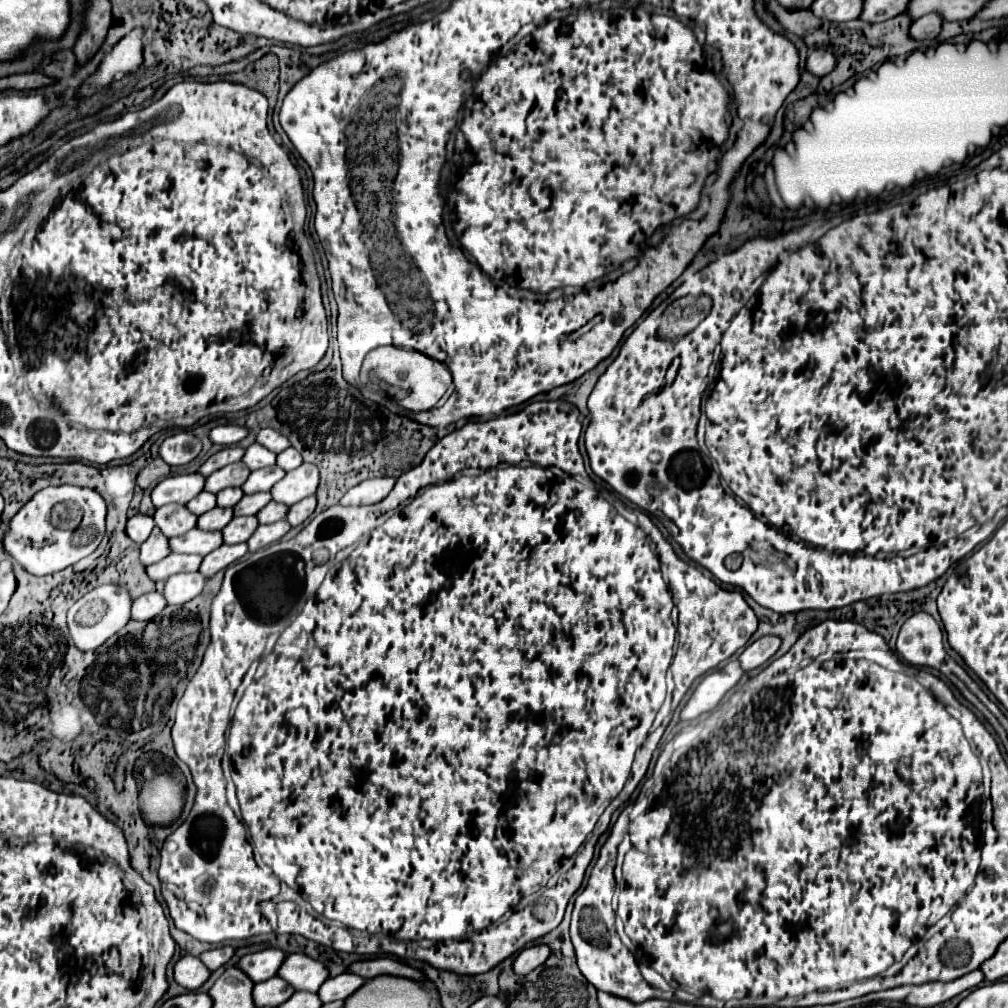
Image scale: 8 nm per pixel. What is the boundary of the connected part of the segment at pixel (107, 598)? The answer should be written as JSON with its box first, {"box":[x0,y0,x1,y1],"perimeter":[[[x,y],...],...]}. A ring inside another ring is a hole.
{"box":[68,584,134,652],"perimeter":[[[102,584],[92,592],[88,592],[86,596],[82,596],[68,612],[68,628],[74,644],[84,652],[96,650],[98,646],[102,646],[110,636],[114,636],[132,620],[130,616],[132,602],[134,600],[130,592],[126,590],[126,586],[120,586],[120,584]]]}

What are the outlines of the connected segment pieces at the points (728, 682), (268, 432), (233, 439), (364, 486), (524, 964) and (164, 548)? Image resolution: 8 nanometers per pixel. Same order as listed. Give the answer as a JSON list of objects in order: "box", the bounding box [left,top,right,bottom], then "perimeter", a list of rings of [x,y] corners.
[{"box":[680,660,744,720],"perimeter":[[[730,660],[724,668],[706,674],[704,680],[692,692],[686,706],[682,708],[680,718],[682,720],[694,720],[700,714],[714,710],[718,706],[718,702],[724,698],[724,694],[728,690],[732,690],[740,682],[742,676],[744,676],[744,670],[738,664],[738,660]]]},{"box":[256,428,290,454],"perimeter":[[[274,428],[260,430],[258,436],[256,436],[256,442],[260,442],[262,446],[270,448],[276,454],[290,448],[290,440],[286,440],[286,436],[282,436],[282,432],[274,432]]]},{"box":[210,424,250,446],"perimeter":[[[224,424],[224,426],[216,426],[210,432],[210,438],[214,444],[222,444],[222,446],[232,446],[238,444],[240,440],[244,440],[250,434],[250,428],[246,426],[238,426],[238,424]]]},{"box":[340,478,396,506],"perimeter":[[[370,478],[360,482],[358,486],[350,488],[344,498],[340,500],[340,504],[350,506],[350,504],[376,504],[380,500],[384,500],[392,488],[396,484],[396,478]]]},{"box":[514,944,550,976],"perimeter":[[[538,944],[538,946],[530,946],[526,950],[522,950],[516,960],[514,960],[514,972],[518,976],[526,976],[528,972],[532,972],[534,968],[538,968],[544,960],[548,960],[550,956],[550,946],[548,944]]]},{"box":[140,526,170,566],"perimeter":[[[154,526],[150,538],[144,544],[140,544],[140,560],[142,560],[144,566],[150,566],[150,564],[162,560],[168,554],[170,554],[168,538],[160,532],[158,526]]]}]

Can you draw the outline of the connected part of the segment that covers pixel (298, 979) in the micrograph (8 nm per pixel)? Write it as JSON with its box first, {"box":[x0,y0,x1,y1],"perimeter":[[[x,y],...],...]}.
{"box":[278,954,328,992],"perimeter":[[[288,954],[282,968],[278,970],[278,976],[292,984],[296,990],[318,992],[318,988],[328,978],[328,968],[306,954]]]}

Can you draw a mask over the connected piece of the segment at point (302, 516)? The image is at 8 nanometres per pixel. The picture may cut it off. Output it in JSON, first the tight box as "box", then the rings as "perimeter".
{"box":[286,496,318,526],"perimeter":[[[308,496],[308,498],[300,500],[298,504],[290,506],[290,512],[288,512],[286,520],[288,520],[292,526],[300,526],[306,518],[312,516],[312,512],[314,512],[314,508],[316,508],[316,502],[318,502],[316,496]]]}

